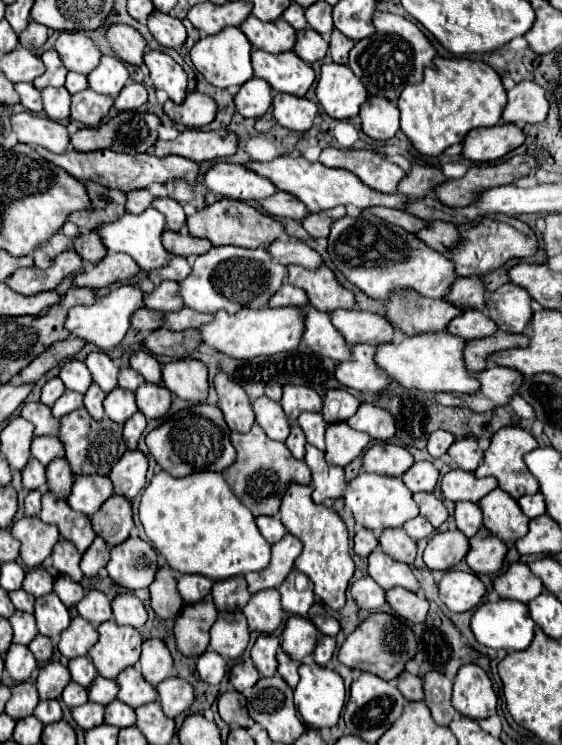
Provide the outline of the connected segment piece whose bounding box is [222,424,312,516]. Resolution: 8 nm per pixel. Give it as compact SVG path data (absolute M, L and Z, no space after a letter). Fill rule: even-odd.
M254 424L252 430L246 434L232 432L230 440L238 452L238 458L222 474L224 474L226 482L232 486L234 494L242 500L242 504L246 508L250 508L250 512L254 516L262 516L262 514L274 516L280 508L280 500L282 500L286 488L292 482L310 484L312 478L310 478L310 468L306 466L306 462L296 460L284 442L270 440L258 424ZM264 472L270 472L270 474L264 474Z

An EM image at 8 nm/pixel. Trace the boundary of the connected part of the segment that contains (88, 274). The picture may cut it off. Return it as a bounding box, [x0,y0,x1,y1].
[74,252,138,288]

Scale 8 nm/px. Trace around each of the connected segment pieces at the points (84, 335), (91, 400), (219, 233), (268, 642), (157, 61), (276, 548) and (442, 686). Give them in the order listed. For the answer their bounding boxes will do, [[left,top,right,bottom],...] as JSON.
[[64,286,144,350],[84,384,106,420],[186,198,284,248],[252,634,280,676],[144,50,188,104],[246,532,302,594],[422,670,456,726]]

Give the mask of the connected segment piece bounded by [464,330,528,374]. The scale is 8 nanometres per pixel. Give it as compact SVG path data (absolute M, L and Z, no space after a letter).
M496 332L494 336L486 336L486 338L478 338L478 340L470 340L464 346L464 362L466 362L466 370L468 372L480 372L486 368L486 358L492 352L498 350L506 350L506 348L522 348L524 344L528 344L528 336L526 334L506 334L506 332Z

